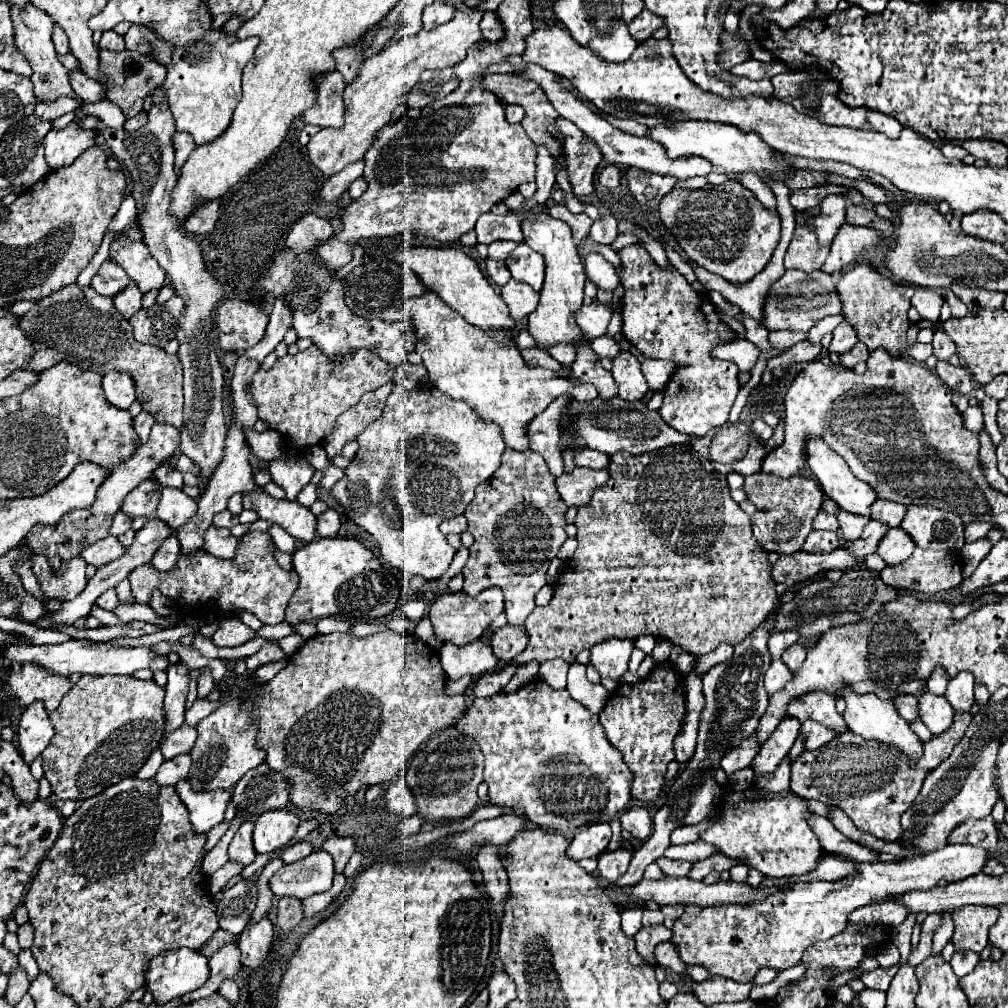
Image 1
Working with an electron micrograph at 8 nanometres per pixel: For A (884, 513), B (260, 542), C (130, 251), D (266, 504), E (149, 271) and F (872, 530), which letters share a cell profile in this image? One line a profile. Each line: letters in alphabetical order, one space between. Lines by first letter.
A
B
C E
D
F

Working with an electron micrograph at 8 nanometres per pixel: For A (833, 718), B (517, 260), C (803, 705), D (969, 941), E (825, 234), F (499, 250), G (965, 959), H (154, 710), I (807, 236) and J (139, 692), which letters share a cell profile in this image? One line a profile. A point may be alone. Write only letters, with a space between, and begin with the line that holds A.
A C
B
D
E
F
G
H J
I

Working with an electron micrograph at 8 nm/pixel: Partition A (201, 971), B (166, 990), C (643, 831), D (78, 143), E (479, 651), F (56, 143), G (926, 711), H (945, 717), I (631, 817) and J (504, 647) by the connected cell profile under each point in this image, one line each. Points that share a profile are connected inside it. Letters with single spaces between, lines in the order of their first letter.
A B
C I
D F
E
G H
J

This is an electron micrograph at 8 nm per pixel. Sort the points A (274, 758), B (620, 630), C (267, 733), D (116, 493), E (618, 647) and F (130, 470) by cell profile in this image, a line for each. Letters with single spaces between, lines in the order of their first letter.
A C
B
D F
E

